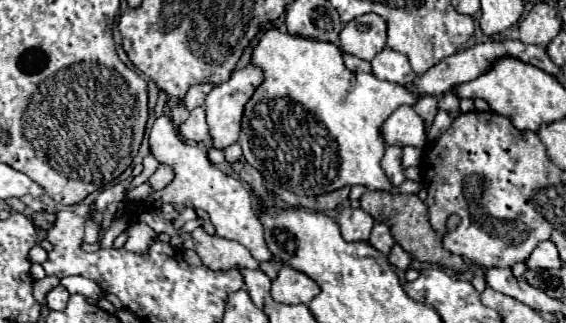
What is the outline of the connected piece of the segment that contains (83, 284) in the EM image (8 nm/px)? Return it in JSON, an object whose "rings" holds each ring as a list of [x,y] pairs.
{"rings":[[[65,277],[61,279],[61,285],[69,291],[69,293],[79,293],[83,297],[91,297],[91,299],[101,299],[103,297],[103,291],[99,289],[99,285],[91,279],[85,279],[85,277]]]}

